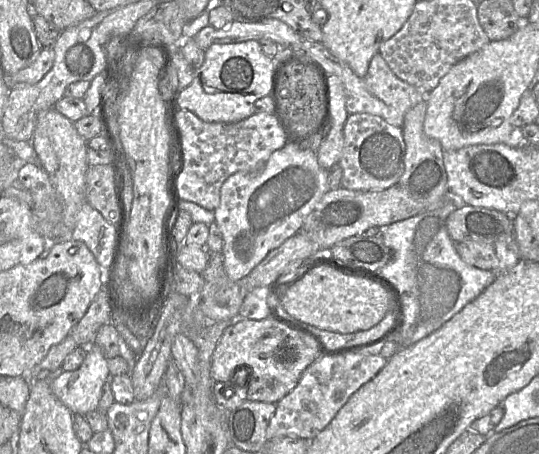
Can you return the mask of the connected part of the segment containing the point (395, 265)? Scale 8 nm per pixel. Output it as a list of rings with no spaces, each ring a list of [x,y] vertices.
[[[450,196],[439,208],[380,227],[392,258],[379,272],[399,290],[403,305],[404,320],[398,332],[400,348],[410,347],[439,329],[496,277],[494,270],[482,270],[465,263],[448,234],[445,225],[448,216],[463,205],[467,204]]]

